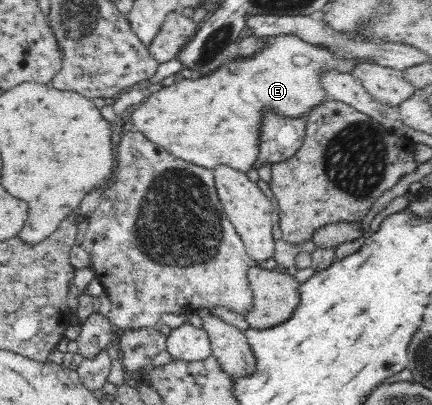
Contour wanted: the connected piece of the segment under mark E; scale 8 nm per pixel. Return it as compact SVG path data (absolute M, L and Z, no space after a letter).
M272 35L257 37L260 49L248 57L238 56L224 61L216 71L191 79L181 78L159 91L150 92L132 112L131 120L152 143L163 147L178 159L214 171L217 165L248 172L260 155L261 131L264 116L274 114L283 119L307 119L314 108L329 99L321 84L326 72L352 74L358 64L378 64L371 57L338 57L323 45L310 45L297 35Z

